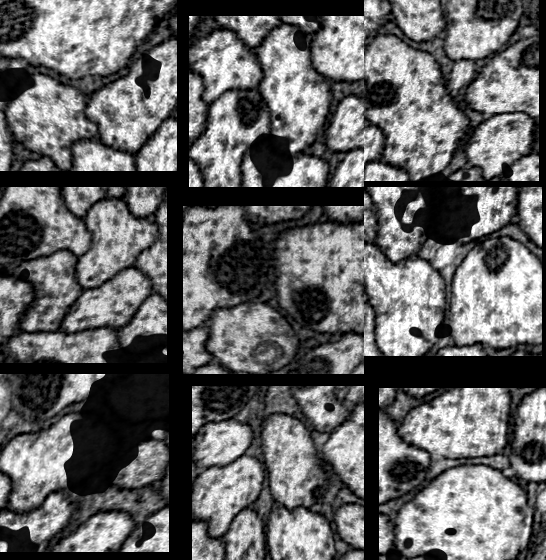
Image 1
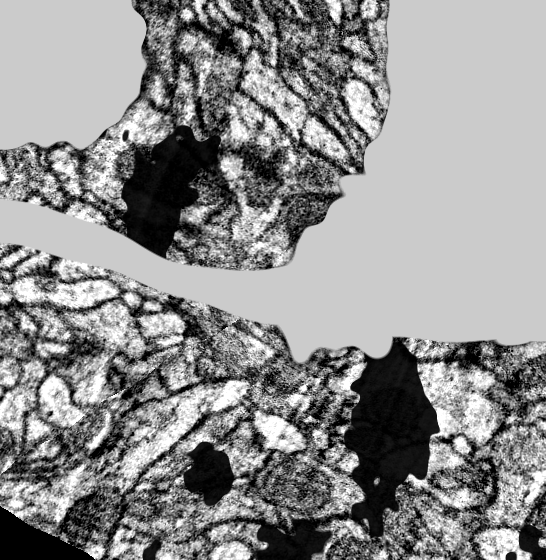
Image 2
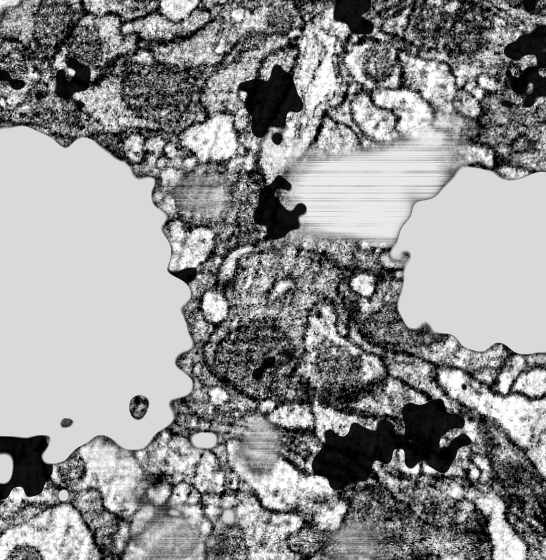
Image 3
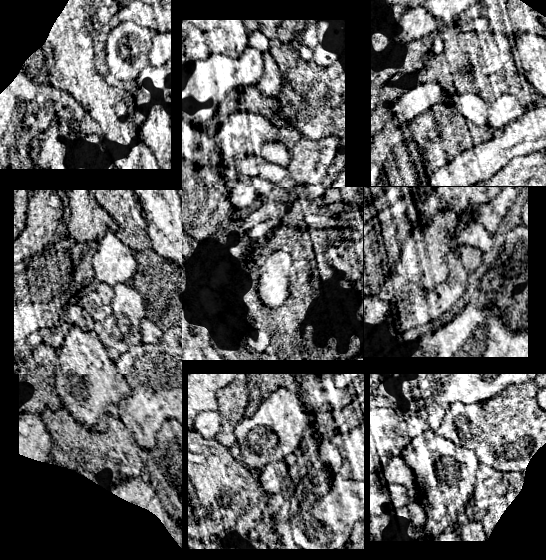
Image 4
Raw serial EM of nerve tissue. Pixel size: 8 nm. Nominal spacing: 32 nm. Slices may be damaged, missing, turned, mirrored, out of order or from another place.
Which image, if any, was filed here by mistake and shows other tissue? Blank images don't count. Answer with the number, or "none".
1

